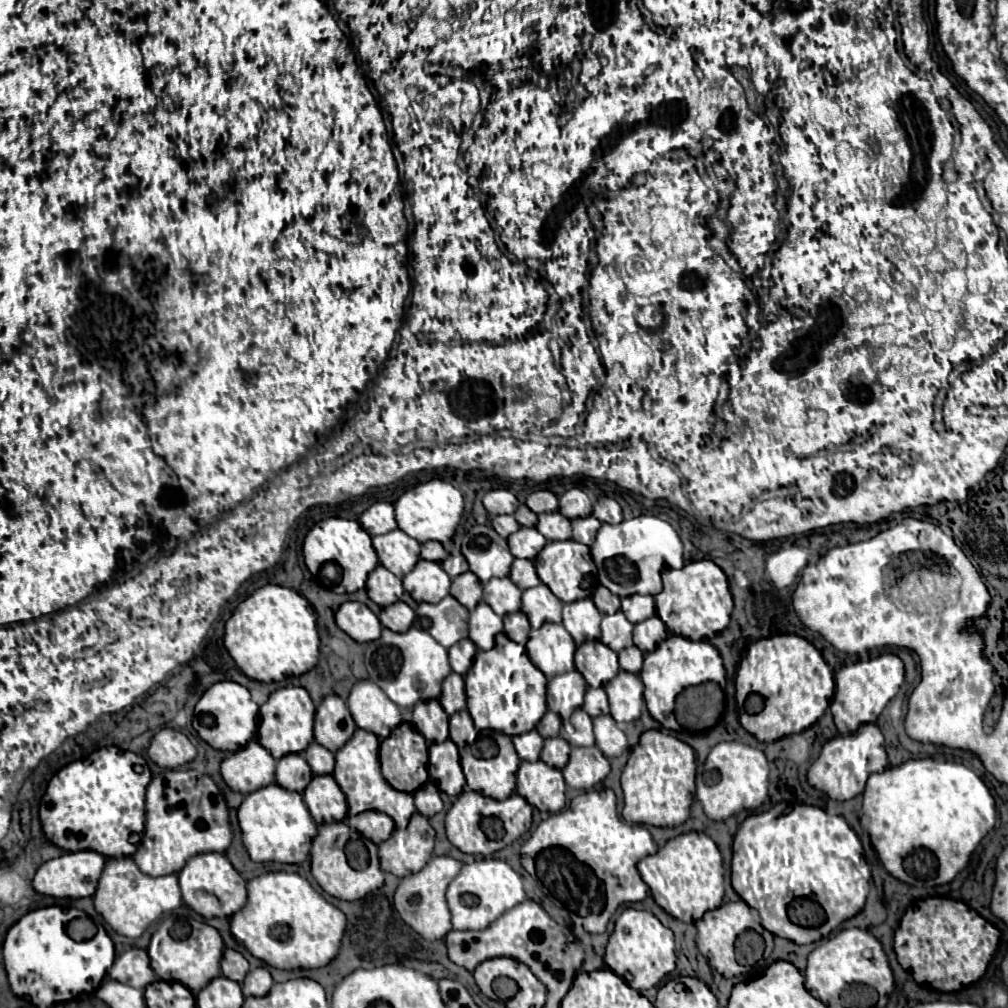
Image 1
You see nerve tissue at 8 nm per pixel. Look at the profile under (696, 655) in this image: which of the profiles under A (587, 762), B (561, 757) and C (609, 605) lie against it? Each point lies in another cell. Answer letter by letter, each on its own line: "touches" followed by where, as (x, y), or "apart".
A: apart
B: apart
C: apart

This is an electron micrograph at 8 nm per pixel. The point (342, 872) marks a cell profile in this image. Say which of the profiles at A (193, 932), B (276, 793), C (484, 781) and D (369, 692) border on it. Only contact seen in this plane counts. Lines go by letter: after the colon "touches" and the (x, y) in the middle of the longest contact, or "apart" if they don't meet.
A: apart
B: touches (311, 843)
C: apart
D: apart

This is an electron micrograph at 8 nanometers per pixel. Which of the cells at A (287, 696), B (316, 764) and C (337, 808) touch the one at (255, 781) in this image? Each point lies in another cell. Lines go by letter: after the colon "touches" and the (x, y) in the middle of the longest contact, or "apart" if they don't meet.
A: touches (266, 749)
B: apart
C: apart

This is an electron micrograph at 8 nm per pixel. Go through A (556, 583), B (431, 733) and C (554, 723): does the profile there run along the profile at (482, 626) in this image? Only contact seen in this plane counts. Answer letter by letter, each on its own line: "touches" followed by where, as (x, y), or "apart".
A: apart
B: apart
C: apart

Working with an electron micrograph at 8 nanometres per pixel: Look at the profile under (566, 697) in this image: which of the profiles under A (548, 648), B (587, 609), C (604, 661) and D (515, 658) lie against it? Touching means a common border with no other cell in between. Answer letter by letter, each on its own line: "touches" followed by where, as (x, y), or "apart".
A: touches (561, 673)
B: apart
C: touches (582, 676)
D: touches (546, 695)

